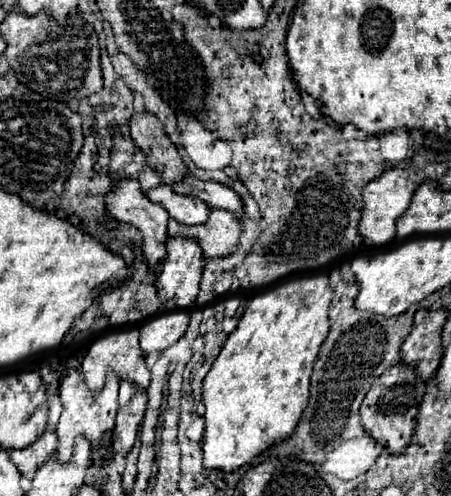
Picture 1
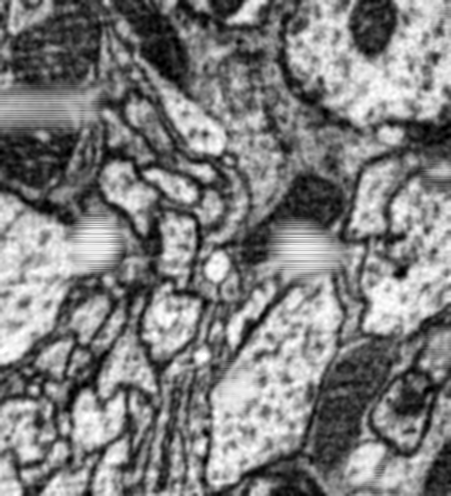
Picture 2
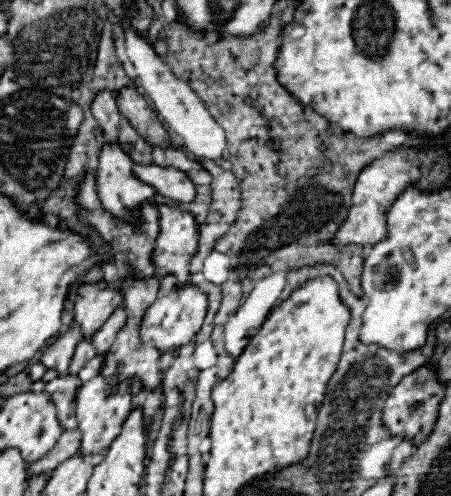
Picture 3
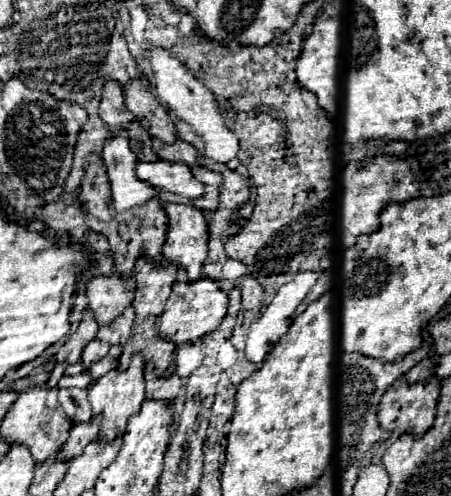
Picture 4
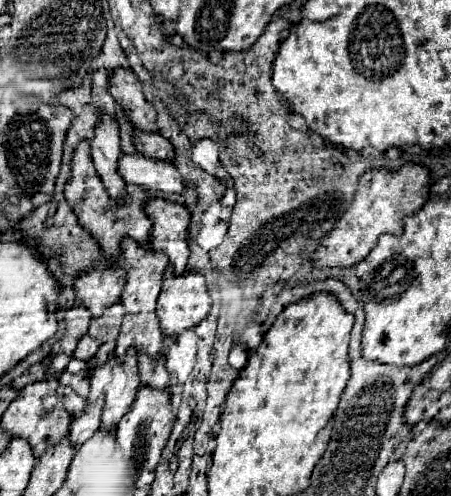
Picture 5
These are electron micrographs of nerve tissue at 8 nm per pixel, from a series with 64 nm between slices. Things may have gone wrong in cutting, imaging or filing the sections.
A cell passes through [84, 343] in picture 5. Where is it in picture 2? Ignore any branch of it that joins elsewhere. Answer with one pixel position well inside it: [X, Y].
[81, 357]

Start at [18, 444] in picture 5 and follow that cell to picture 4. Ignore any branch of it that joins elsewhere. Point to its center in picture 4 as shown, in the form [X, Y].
[13, 475]

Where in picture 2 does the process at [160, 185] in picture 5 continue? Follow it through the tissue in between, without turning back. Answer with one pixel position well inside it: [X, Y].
[180, 188]

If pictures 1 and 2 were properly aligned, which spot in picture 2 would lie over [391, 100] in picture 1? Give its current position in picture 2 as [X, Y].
[388, 86]

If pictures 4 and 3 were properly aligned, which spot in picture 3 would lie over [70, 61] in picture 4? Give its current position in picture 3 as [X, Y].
[63, 61]

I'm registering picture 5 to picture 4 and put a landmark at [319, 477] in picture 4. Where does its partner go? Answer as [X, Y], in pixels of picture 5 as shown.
[299, 477]

